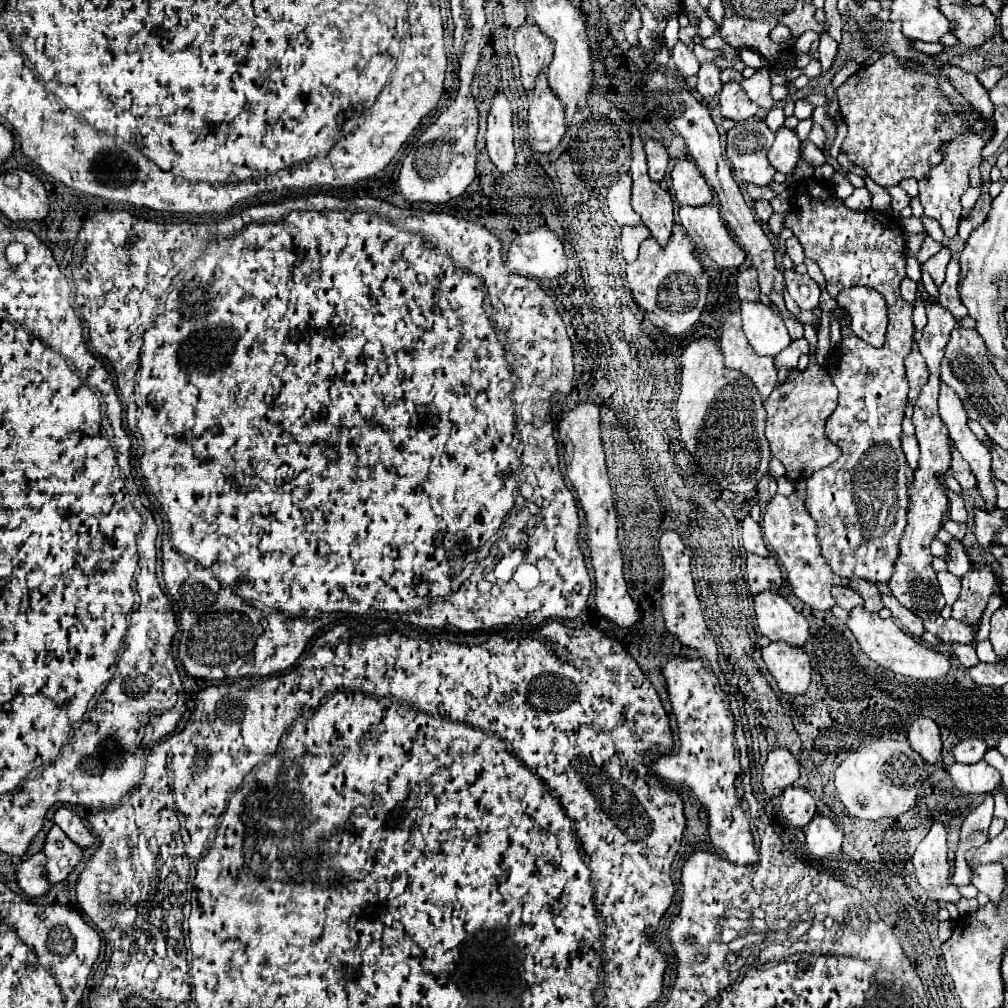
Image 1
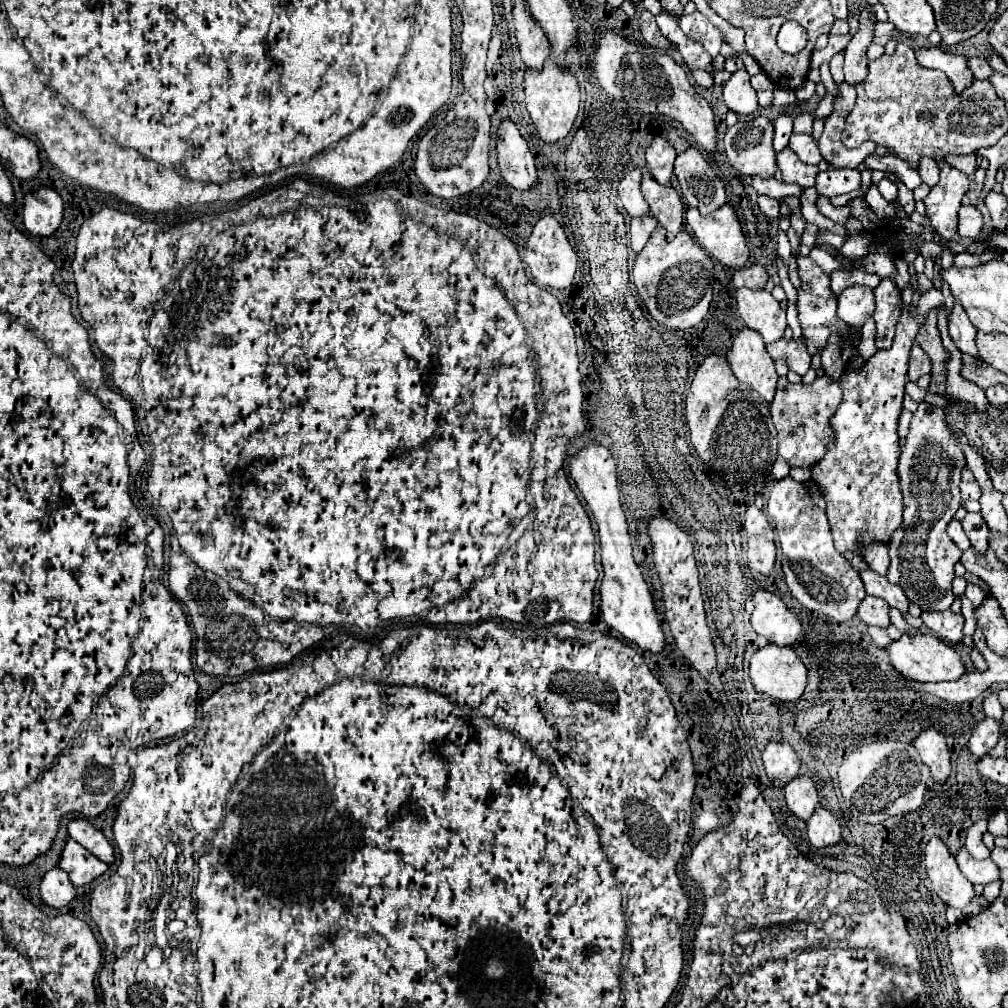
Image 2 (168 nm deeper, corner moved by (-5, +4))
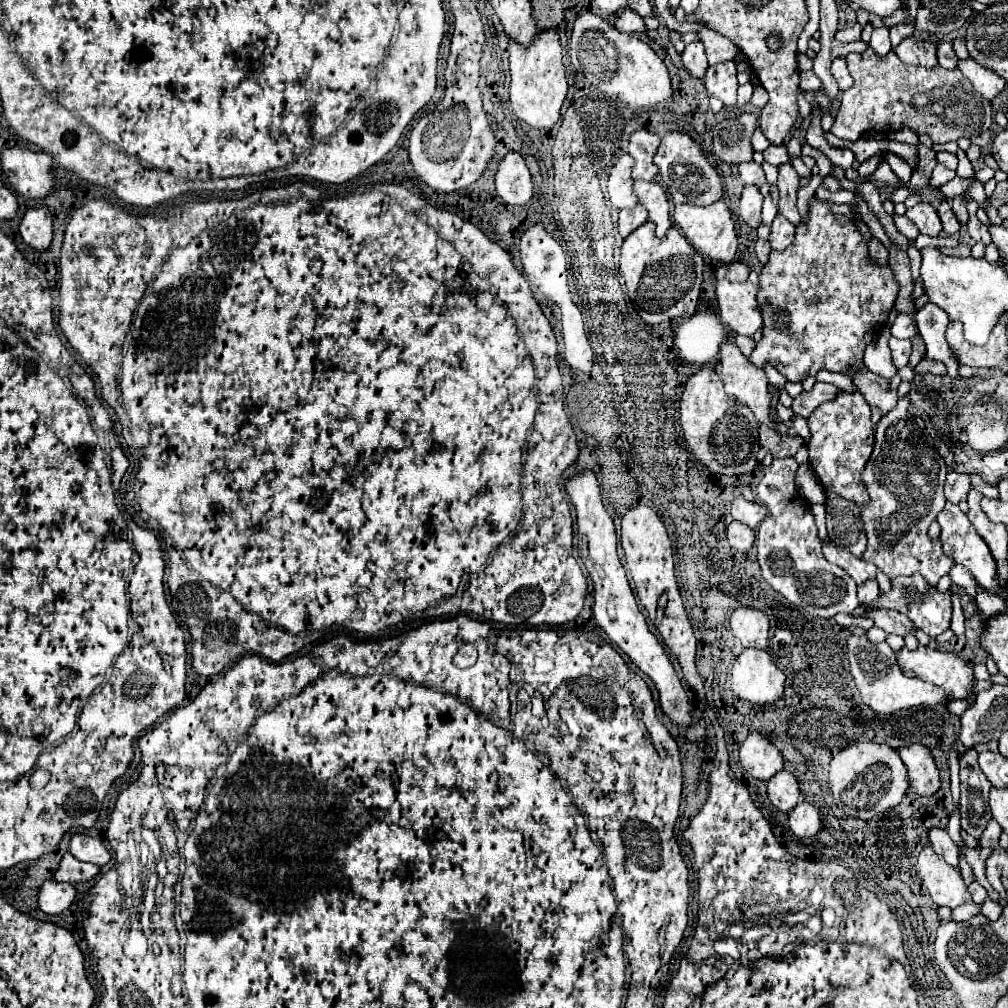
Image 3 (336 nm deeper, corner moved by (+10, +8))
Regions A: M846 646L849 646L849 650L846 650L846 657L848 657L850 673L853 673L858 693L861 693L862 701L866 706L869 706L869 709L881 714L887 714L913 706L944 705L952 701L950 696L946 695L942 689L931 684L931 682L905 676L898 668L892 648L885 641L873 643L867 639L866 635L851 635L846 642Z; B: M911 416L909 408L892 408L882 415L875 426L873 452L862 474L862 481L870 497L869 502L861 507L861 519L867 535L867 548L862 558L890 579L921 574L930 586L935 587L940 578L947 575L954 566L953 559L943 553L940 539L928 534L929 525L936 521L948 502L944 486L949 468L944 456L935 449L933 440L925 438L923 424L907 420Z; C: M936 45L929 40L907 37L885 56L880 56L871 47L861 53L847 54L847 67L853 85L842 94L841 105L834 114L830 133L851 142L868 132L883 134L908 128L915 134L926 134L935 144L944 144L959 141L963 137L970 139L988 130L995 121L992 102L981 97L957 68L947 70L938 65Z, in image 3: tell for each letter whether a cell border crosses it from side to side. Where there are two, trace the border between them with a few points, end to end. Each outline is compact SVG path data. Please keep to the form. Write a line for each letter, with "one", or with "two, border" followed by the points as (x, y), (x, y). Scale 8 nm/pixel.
A: one
B: one
C: two, border (893, 48), (893, 52), (907, 65), (926, 68), (937, 66)

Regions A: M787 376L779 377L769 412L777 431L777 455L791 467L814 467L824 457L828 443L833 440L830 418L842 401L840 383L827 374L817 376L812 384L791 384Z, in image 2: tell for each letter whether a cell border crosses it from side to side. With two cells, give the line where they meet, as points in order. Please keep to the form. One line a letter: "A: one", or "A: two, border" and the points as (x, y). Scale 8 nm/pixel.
A: one

